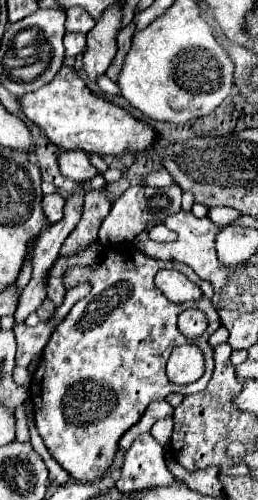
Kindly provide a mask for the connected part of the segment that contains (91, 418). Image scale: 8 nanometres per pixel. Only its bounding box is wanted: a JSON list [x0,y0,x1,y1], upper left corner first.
[31,245,221,483]

